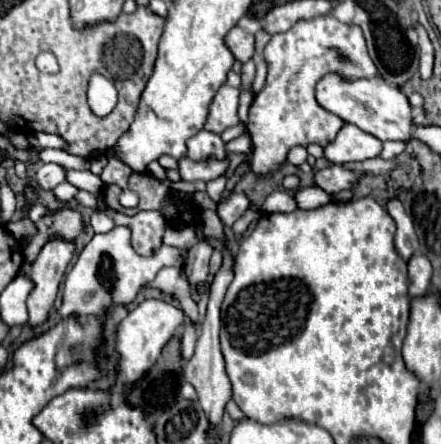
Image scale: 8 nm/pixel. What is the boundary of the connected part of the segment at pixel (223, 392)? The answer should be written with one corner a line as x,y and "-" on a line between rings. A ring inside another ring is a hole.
222,252
222,266
216,272
212,286
210,286
210,298
208,298
208,310
206,310
206,318
200,324
200,332
198,332
198,342
196,342
196,350
194,356
188,360
188,364
184,366
184,378
196,388
198,392
198,402
204,408
206,416
210,418
210,422
220,424
222,414
224,414
224,406
228,404
228,400
232,398
232,384
228,380
226,368
224,368
224,356
220,350
220,342
218,342
218,330
220,330
220,304
224,300
224,294
232,282
234,276
234,256
230,252

